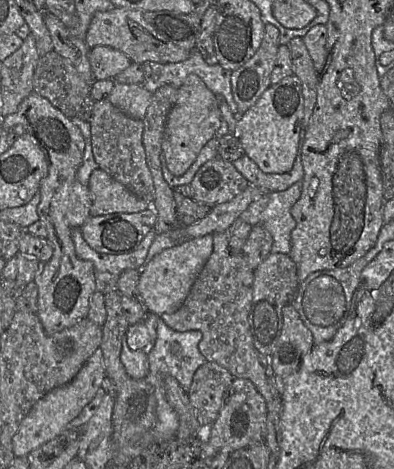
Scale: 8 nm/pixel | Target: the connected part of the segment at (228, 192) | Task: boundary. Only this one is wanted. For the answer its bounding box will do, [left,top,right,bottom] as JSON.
[190,157,249,208]

